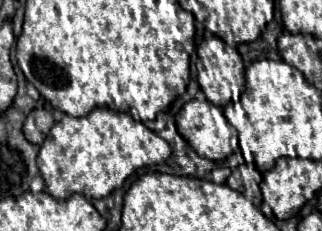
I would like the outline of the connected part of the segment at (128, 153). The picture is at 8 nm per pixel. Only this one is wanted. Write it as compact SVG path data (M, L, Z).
M94 108L88 116L64 116L54 124L38 154L38 168L46 182L46 192L64 200L78 192L86 198L104 198L124 184L138 168L166 162L172 154L168 142L142 122L132 120L124 112L110 108Z

